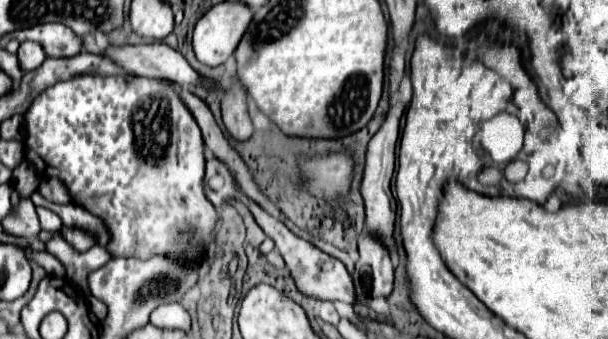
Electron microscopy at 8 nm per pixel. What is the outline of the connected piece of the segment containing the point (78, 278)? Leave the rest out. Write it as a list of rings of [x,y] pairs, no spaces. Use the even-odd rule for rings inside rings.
[[[53,234],[51,240],[47,242],[47,252],[51,252],[53,256],[57,256],[63,266],[65,266],[65,274],[67,280],[81,290],[85,296],[89,296],[89,288],[87,288],[87,274],[101,268],[107,260],[109,254],[105,252],[103,246],[93,246],[87,252],[75,252],[59,234]]]

